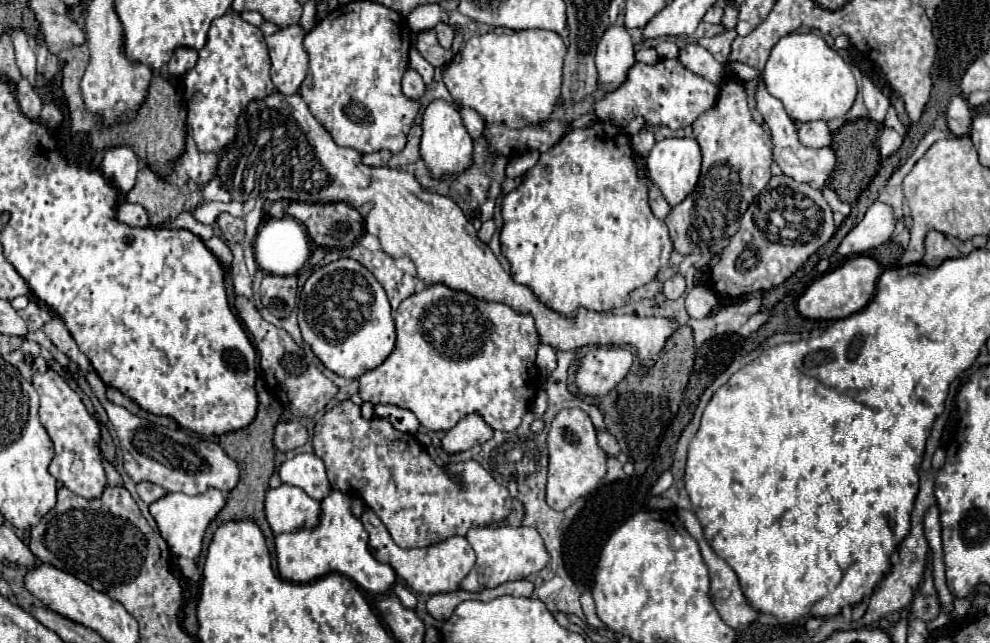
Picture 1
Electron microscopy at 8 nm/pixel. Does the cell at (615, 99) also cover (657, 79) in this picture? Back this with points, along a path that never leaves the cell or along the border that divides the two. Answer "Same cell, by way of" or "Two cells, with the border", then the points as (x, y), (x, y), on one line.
Same cell, by way of (644, 81)

